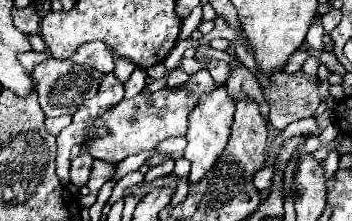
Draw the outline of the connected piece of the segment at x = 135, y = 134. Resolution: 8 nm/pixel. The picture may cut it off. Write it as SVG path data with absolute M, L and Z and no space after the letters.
M207 69L197 71L191 75L191 79L177 87L177 89L161 89L149 97L137 95L133 99L123 99L119 105L109 109L103 117L95 121L95 135L89 139L89 153L95 159L103 159L109 163L119 163L129 155L135 155L139 151L153 149L159 141L167 137L179 137L187 131L187 115L195 105L199 103L199 97L203 93L211 93L211 89L217 89L219 83L213 81Z

